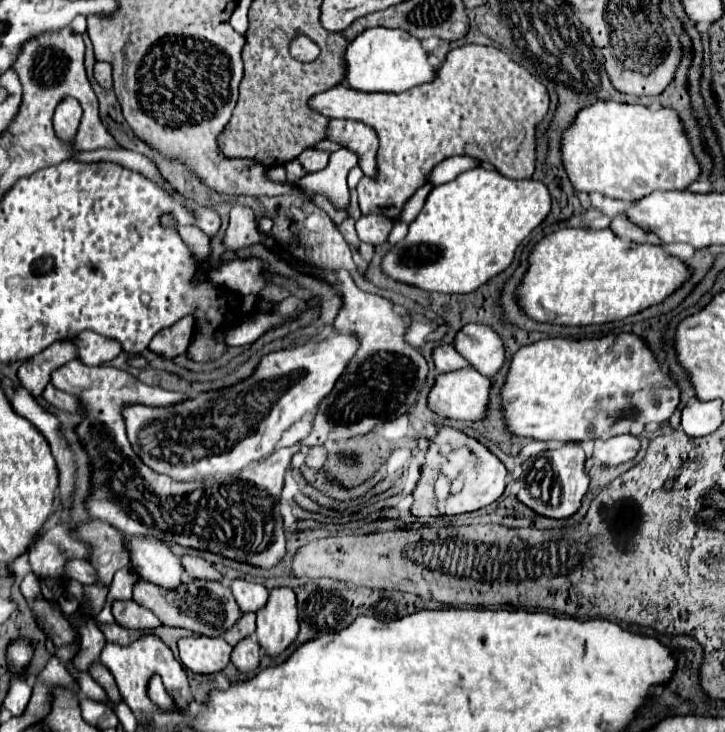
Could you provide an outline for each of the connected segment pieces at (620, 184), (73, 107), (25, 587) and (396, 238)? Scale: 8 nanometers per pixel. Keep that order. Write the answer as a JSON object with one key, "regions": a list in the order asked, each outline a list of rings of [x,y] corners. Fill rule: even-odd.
{"regions":[[[[597,101],[581,109],[573,125],[563,133],[563,165],[567,175],[577,191],[601,193],[619,201],[639,201],[653,191],[667,189],[687,189],[699,175],[701,165],[691,149],[691,141],[685,133],[681,117],[675,109],[649,109],[639,103],[615,103],[615,101]]],[[[65,97],[53,117],[53,125],[55,125],[55,133],[57,137],[61,137],[63,141],[71,141],[74,139],[81,120],[81,105],[77,99],[73,97]]],[[[29,573],[29,575],[21,581],[21,593],[23,593],[23,597],[27,599],[27,603],[29,603],[29,605],[31,605],[37,597],[41,597],[39,579],[37,579],[33,573]]],[[[395,223],[387,241],[392,245],[401,242],[408,233],[408,226],[406,223]]]]}

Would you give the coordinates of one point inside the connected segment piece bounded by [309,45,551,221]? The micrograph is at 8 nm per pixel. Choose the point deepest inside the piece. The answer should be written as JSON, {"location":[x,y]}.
{"location":[483,104]}

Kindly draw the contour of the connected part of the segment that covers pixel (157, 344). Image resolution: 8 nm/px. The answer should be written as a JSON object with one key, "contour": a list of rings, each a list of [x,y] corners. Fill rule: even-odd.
{"contour":[[[185,317],[175,325],[159,331],[153,337],[151,351],[163,359],[173,359],[187,349],[191,335],[193,335],[193,317]]]}

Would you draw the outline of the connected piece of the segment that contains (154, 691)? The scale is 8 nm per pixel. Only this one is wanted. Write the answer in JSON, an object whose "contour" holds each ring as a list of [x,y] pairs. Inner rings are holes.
{"contour":[[[151,677],[149,681],[149,697],[153,703],[157,703],[161,709],[167,709],[167,711],[175,711],[175,703],[171,699],[171,695],[165,691],[163,683],[159,677]]]}

